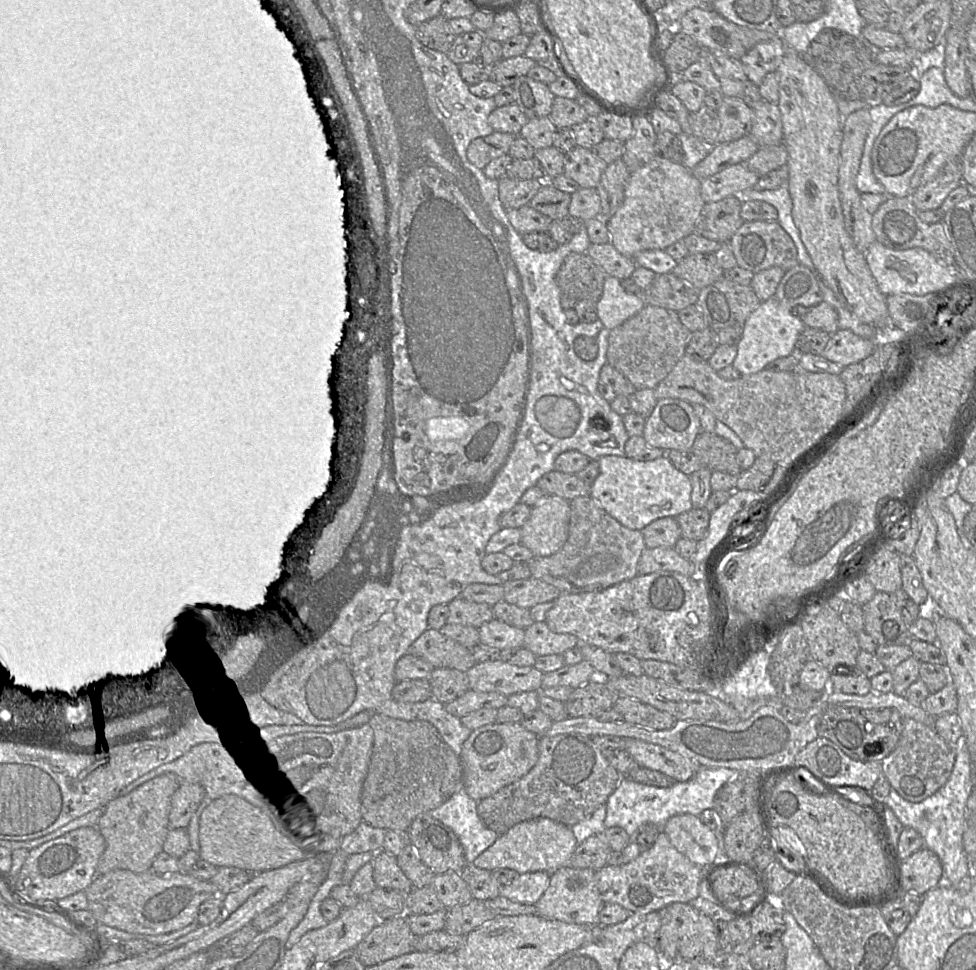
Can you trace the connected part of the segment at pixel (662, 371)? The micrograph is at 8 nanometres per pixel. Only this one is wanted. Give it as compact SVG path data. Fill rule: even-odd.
M646 305L636 315L610 330L608 337L607 363L623 374L636 390L655 389L685 355L691 332L681 323L678 311Z

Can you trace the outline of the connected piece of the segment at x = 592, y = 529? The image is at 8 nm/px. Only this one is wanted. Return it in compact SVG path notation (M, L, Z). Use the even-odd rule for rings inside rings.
M591 496L570 501L568 538L563 547L548 557L533 557L528 566L531 577L542 580L561 593L584 593L604 590L634 578L643 550L643 536L610 516Z

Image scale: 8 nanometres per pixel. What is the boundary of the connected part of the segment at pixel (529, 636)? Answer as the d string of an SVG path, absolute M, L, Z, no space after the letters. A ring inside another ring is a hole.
M533 622L525 629L523 646L536 657L563 655L567 650L578 646L577 637L572 634L555 633L545 622Z

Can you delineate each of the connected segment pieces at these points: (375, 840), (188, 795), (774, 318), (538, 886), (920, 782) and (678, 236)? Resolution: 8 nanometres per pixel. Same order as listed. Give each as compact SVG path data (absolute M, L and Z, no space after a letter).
M361 822L354 831L341 837L339 849L351 855L382 850L387 830Z
M180 783L170 804L169 829L187 828L191 817L206 798L202 785Z
M775 297L762 301L743 325L732 366L741 375L751 375L766 369L770 362L796 353L797 340L804 328L799 314L784 308Z
M544 871L518 875L509 885L502 885L499 895L523 904L535 904L548 887L550 875Z
M904 718L897 745L881 761L882 772L902 798L919 803L933 795L947 782L953 769L955 755L955 745L949 745L942 739L933 726L912 718Z
M658 154L638 169L631 170L621 206L610 218L604 219L610 234L610 242L621 254L634 259L638 253L646 250L665 250L694 233L705 205L700 181L682 163L672 162Z

